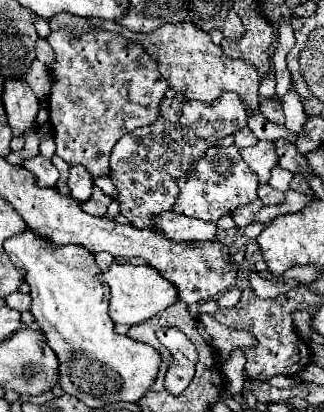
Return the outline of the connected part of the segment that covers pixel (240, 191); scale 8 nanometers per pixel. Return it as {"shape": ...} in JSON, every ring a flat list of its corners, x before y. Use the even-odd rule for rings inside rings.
{"shape":[[235,145,229,147,211,147,187,173,187,177,177,179,179,197,173,205,173,211,187,217,197,217,203,221,217,221,223,215,231,215,235,209,257,199,257,175,241,159]]}

